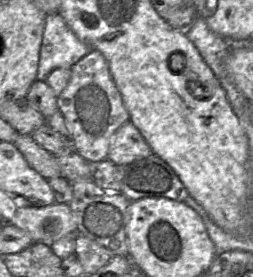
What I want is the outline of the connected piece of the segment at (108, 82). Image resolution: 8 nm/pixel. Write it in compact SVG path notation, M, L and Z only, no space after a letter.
M91 50L70 69L70 79L57 103L72 134L73 148L90 163L105 160L115 132L129 121L129 113L101 52Z

